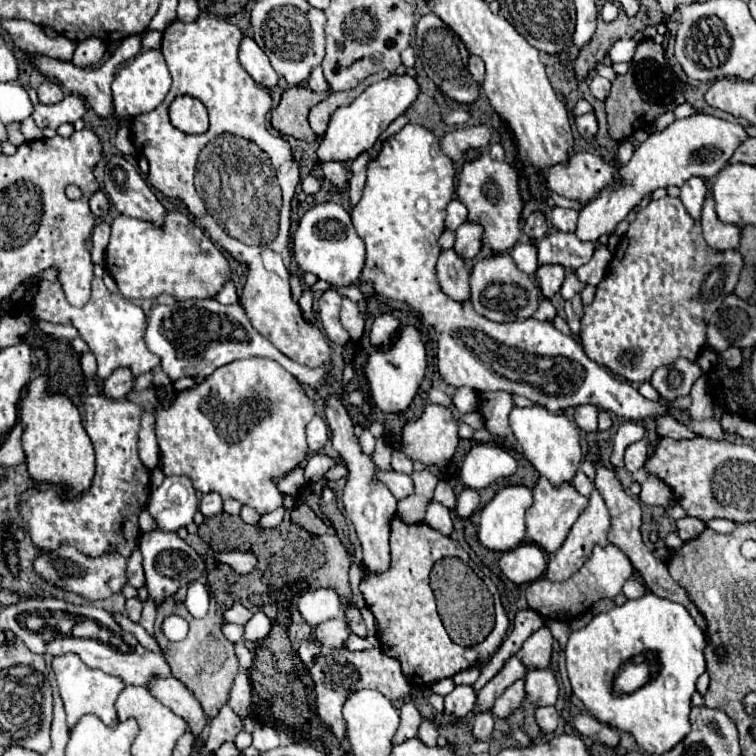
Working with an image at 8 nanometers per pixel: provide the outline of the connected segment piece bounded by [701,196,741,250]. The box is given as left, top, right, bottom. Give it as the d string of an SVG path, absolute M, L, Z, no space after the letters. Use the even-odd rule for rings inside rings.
M711 196L705 198L703 214L701 214L701 224L703 224L703 238L707 240L707 244L711 248L715 248L715 250L735 250L739 246L741 230L735 224L725 224L725 222L721 222L717 218Z

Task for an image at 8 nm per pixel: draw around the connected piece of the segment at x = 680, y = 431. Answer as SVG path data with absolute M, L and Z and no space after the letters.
M657 416L655 422L657 422L657 434L659 434L659 436L669 436L669 438L675 438L675 440L697 438L695 432L689 432L687 426L677 424L671 416Z

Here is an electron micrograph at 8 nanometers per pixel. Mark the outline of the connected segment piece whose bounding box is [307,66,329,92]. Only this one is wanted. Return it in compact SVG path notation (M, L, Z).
M319 66L311 72L311 76L309 76L309 80L307 80L307 86L309 86L311 90L315 90L315 92L319 92L319 90L329 90L329 88L327 88L327 80L323 78L323 72L321 72Z

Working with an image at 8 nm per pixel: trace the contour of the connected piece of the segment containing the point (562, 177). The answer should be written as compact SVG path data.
M571 152L565 164L547 168L547 186L551 192L571 200L591 202L601 188L611 186L617 178L617 168L589 152Z

